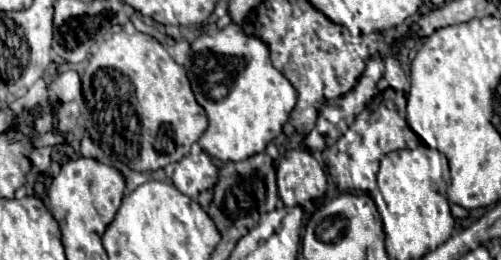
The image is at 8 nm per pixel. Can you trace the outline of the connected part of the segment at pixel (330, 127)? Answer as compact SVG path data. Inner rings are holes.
M370 58L356 88L332 102L326 102L326 106L318 114L318 122L309 134L318 130L324 135L328 146L336 142L348 130L348 126L352 126L352 118L356 118L356 114L360 114L360 110L364 110L364 106L372 102L374 94L378 94L376 82L380 80L382 72L384 72L382 60Z

